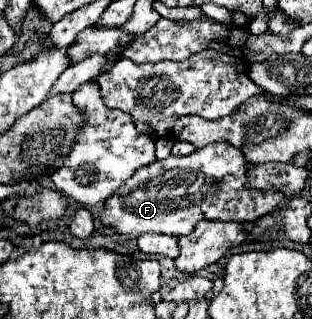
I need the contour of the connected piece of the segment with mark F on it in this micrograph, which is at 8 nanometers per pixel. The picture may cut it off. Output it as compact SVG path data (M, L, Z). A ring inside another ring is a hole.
M227 143L219 145L207 145L203 149L197 149L195 153L187 157L175 157L169 155L163 161L153 161L151 165L145 165L143 169L137 169L137 173L125 181L105 203L103 211L99 213L99 221L113 229L115 233L141 237L145 233L163 233L163 235L187 235L195 227L197 221L255 221L267 213L271 213L279 203L285 199L281 193L271 191L257 191L247 189L243 181L247 179L247 159L239 149Z

